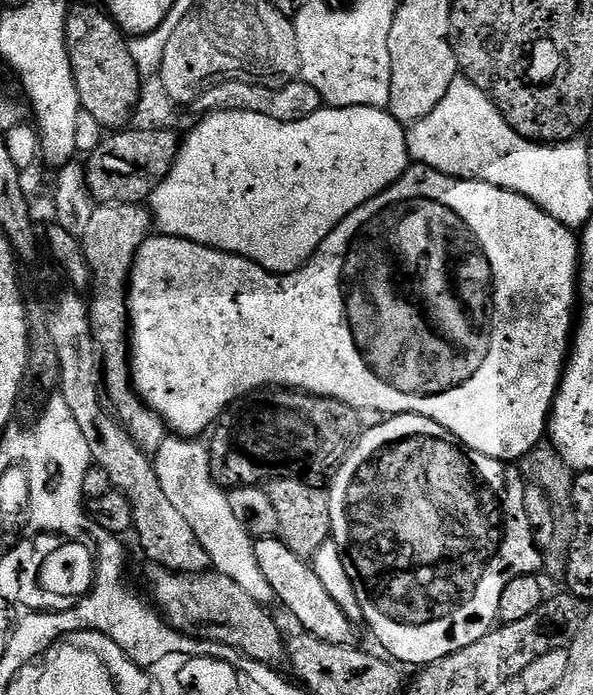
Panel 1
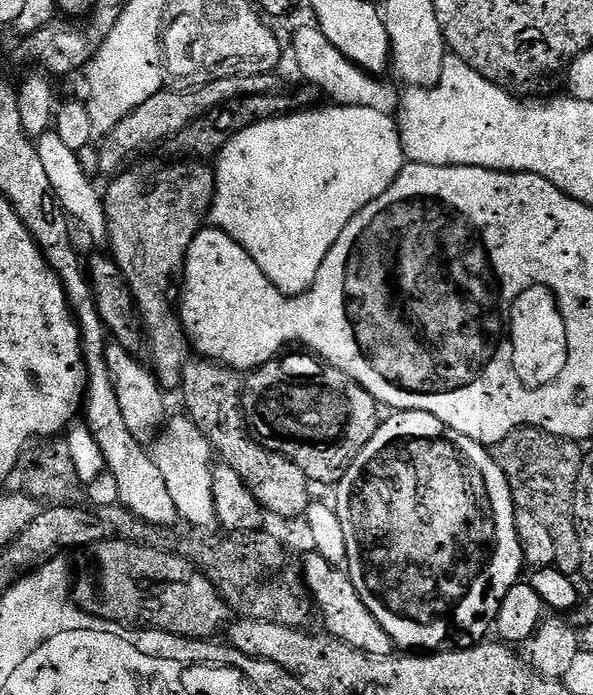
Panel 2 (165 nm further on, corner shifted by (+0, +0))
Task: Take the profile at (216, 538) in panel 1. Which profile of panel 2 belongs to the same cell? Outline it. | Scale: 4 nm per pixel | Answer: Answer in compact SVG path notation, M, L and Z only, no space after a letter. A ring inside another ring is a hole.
M187 415L175 416L165 423L160 437L150 445L152 461L158 466L158 470L162 470L162 478L166 478L166 490L170 498L174 498L174 506L178 506L181 521L196 530L215 529L217 522L212 493L212 447L202 430L198 430L198 426L194 426Z

